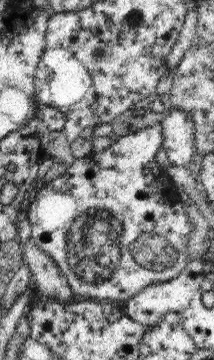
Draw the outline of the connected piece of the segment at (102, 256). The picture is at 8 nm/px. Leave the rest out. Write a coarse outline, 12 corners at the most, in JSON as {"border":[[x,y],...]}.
{"border":[[162,123],[73,159],[22,210],[80,299],[147,288],[121,248],[185,230]]}

